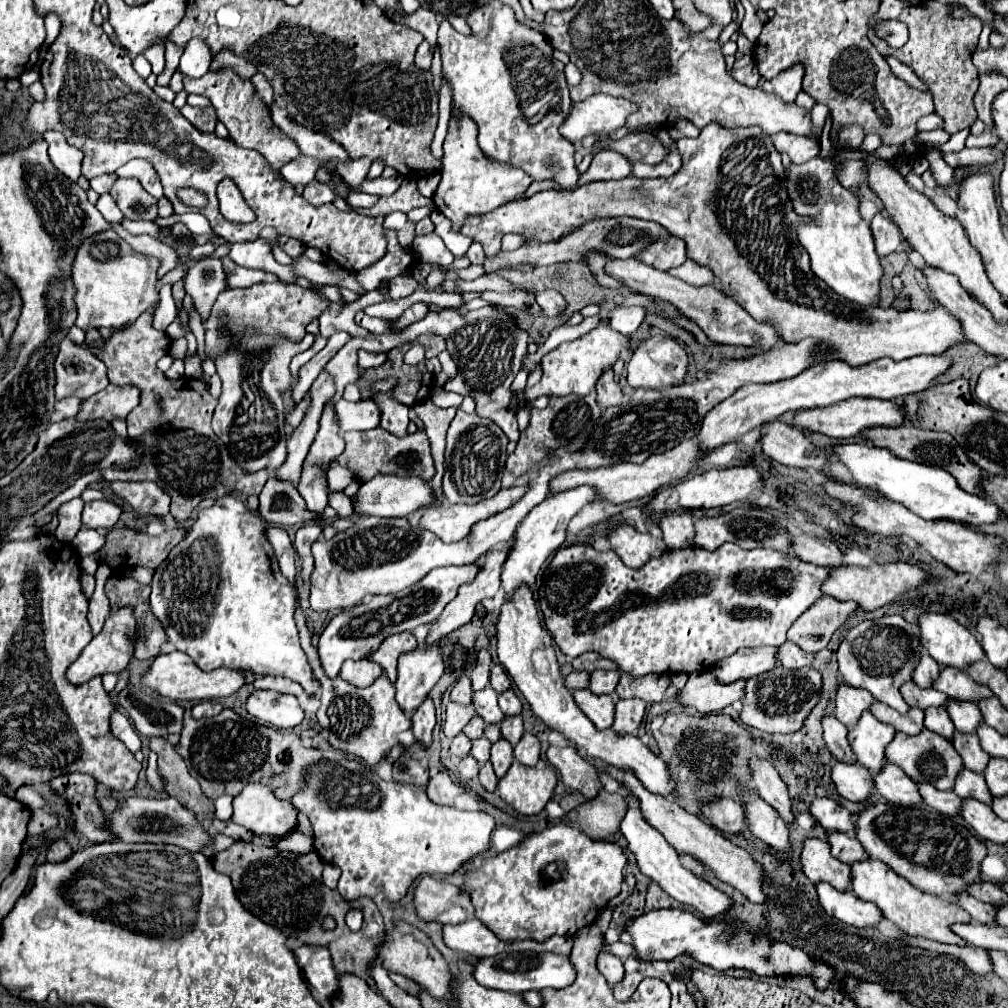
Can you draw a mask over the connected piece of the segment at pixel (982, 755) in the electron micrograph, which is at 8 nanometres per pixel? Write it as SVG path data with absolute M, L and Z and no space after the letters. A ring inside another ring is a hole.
M956 731L954 739L952 739L952 745L960 753L966 769L970 769L974 773L984 773L986 763L990 761L990 755L986 751L982 751L976 735L962 735L962 733Z

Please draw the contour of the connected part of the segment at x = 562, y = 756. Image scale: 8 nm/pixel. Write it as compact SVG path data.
M550 745L546 757L552 767L556 767L562 775L566 787L580 791L584 797L594 799L598 791L604 787L598 775L598 769L588 763L574 747L554 747Z

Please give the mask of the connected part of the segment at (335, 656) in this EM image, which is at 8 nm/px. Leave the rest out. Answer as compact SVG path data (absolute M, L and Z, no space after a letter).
M480 561L462 565L462 567L438 567L438 569L432 569L422 581L418 581L416 585L400 593L374 595L370 603L360 603L352 607L350 611L338 613L324 629L318 643L318 657L320 657L324 673L330 679L336 679L346 659L352 659L352 661L364 659L382 643L384 637L402 633L402 631L412 631L418 625L434 621L444 611L444 607L456 597L458 587L474 581L478 571L480 571Z

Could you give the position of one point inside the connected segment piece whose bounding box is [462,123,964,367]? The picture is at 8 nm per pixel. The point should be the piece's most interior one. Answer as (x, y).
(706, 203)

